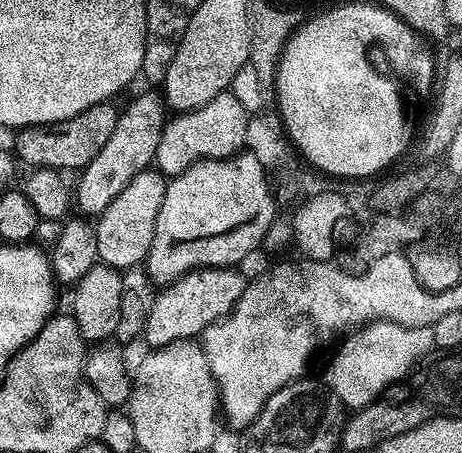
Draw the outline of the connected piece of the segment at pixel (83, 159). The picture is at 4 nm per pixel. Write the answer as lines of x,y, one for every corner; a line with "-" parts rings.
112,102
91,105
91,109
83,109
75,117
58,123
41,123
38,127
27,127
16,132
18,160
26,163
26,168
49,167
62,173
76,172
85,167
106,144
108,137
114,132
118,108

